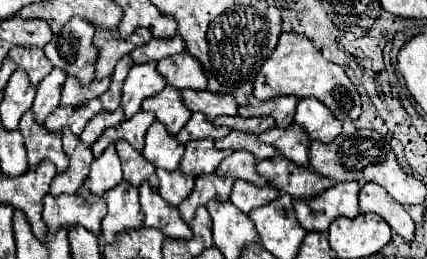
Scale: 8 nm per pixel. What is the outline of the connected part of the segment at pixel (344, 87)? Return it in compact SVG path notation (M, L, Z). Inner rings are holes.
M283 32L277 48L265 60L253 82L253 96L257 100L267 100L277 94L293 94L297 98L317 98L321 100L339 120L357 120L361 114L361 98L347 78L345 70L321 56L315 44L297 32Z

